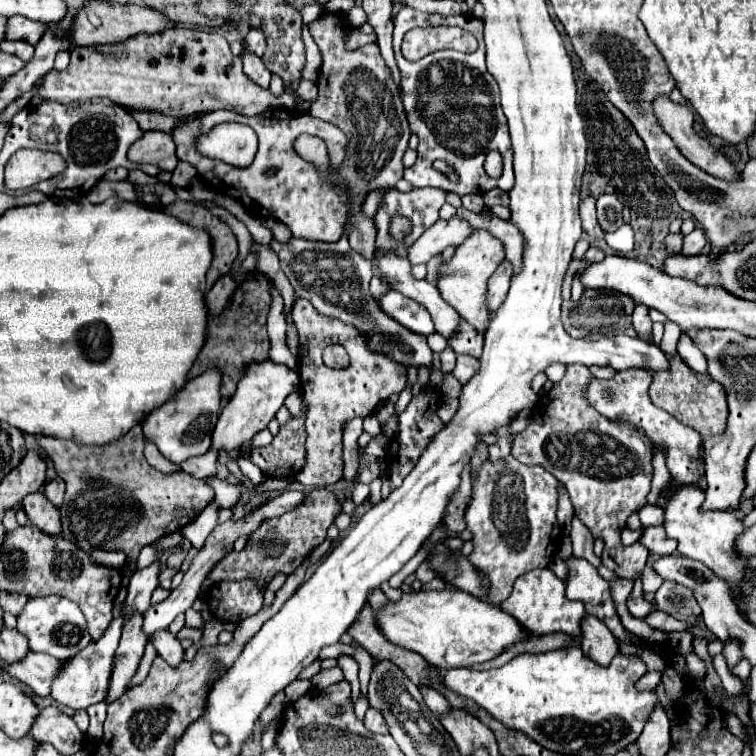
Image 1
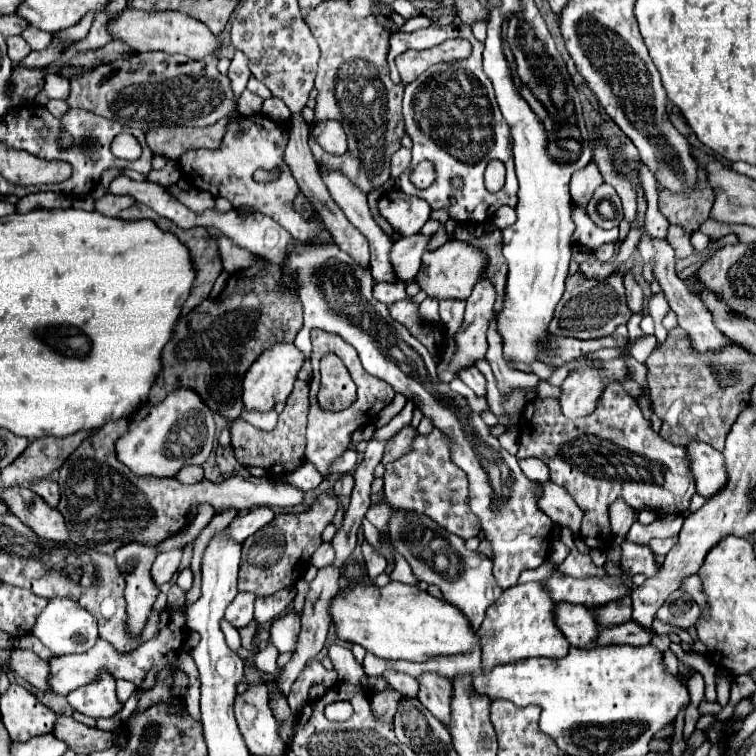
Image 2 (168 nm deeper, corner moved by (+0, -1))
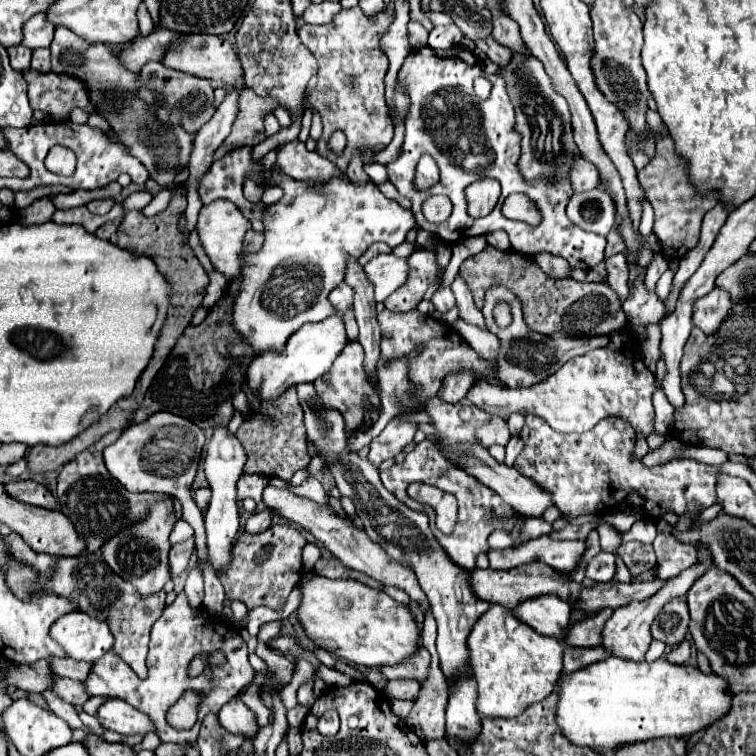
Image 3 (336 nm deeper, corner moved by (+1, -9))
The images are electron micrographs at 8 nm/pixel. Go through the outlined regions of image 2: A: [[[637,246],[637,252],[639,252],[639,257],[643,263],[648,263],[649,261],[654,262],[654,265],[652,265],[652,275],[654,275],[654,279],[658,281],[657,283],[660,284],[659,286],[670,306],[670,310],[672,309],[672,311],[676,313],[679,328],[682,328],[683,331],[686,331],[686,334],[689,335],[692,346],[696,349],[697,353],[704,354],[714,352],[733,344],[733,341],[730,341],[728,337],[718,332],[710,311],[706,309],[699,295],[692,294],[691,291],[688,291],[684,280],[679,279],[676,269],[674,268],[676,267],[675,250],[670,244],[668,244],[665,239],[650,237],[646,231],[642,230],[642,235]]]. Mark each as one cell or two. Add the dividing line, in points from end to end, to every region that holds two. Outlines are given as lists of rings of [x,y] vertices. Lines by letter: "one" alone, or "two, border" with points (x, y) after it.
A: one

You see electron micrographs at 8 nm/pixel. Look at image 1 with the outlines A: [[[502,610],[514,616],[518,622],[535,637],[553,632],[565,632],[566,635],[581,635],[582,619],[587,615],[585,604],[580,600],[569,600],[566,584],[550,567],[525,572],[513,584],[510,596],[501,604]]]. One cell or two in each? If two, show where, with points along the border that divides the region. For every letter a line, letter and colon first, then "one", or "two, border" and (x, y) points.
A: one

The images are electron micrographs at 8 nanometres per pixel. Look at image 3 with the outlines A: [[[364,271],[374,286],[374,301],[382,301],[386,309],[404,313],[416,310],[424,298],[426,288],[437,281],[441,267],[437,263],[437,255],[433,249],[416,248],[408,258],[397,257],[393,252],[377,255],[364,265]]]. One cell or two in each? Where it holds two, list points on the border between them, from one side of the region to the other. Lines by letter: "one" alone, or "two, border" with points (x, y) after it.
A: two, border (408, 258), (409, 270), (407, 278), (384, 302)

